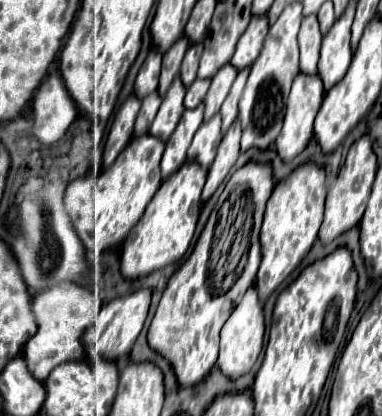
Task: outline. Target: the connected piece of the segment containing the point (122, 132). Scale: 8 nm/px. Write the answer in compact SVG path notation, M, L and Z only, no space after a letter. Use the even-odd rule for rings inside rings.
M130 97L122 103L122 107L117 109L114 115L114 125L110 127L108 139L106 139L106 147L104 147L102 167L108 169L112 165L112 161L116 159L116 155L128 145L128 141L134 135L134 121L136 115L140 111L140 99Z

